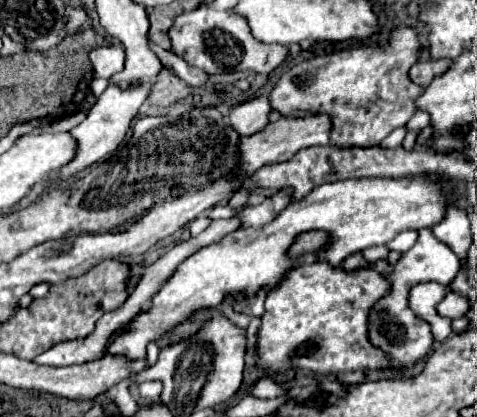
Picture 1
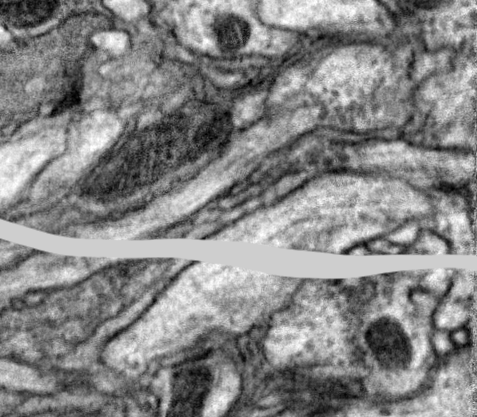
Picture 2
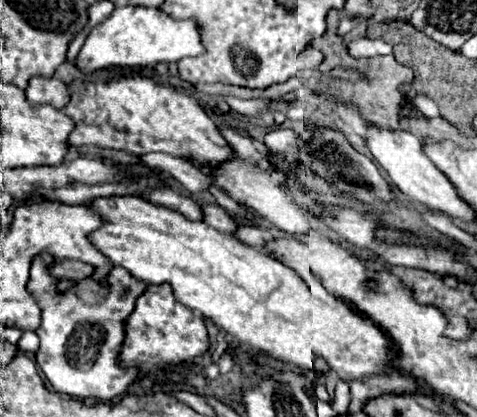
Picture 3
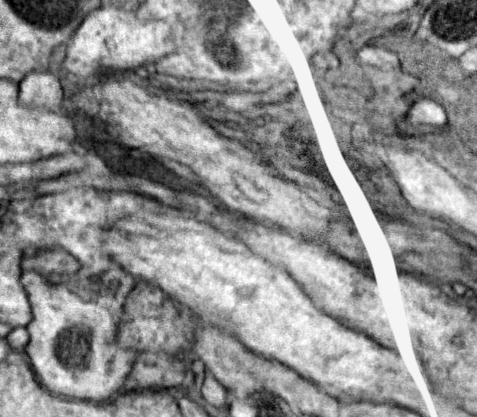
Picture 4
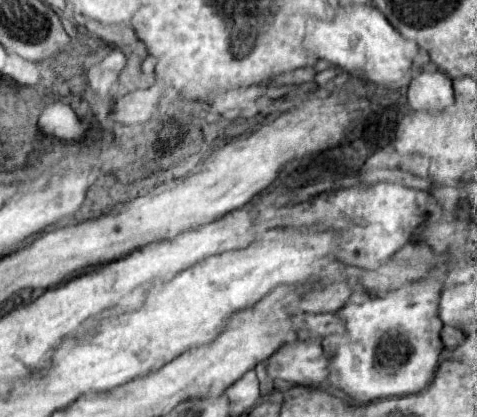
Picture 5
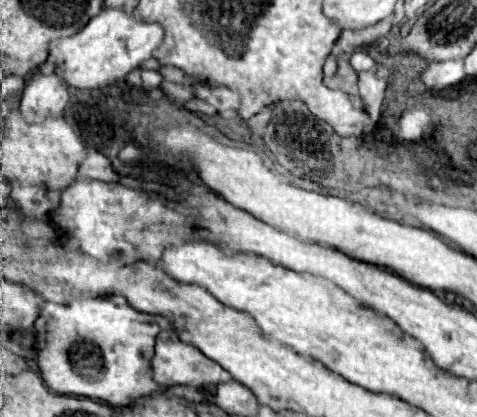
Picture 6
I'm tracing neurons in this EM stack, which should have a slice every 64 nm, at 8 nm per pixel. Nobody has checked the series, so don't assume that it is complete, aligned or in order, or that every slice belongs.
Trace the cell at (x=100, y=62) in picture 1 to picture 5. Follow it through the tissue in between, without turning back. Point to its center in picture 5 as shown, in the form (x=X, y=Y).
(x=101, y=75)

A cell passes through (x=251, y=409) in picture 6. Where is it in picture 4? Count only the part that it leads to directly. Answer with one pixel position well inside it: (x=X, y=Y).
(x=213, y=391)

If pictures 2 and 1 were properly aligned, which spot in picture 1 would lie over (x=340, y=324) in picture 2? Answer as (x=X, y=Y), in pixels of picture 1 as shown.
(x=342, y=313)

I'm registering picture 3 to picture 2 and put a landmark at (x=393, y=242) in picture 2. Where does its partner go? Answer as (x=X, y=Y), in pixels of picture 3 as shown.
(x=84, y=259)

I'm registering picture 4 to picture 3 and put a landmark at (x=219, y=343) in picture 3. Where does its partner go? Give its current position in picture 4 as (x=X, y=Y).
(x=204, y=339)

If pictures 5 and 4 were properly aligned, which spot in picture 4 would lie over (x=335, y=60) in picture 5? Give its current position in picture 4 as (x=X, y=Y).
(x=128, y=65)

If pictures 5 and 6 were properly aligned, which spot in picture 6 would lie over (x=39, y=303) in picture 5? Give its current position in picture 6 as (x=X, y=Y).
(x=437, y=303)

